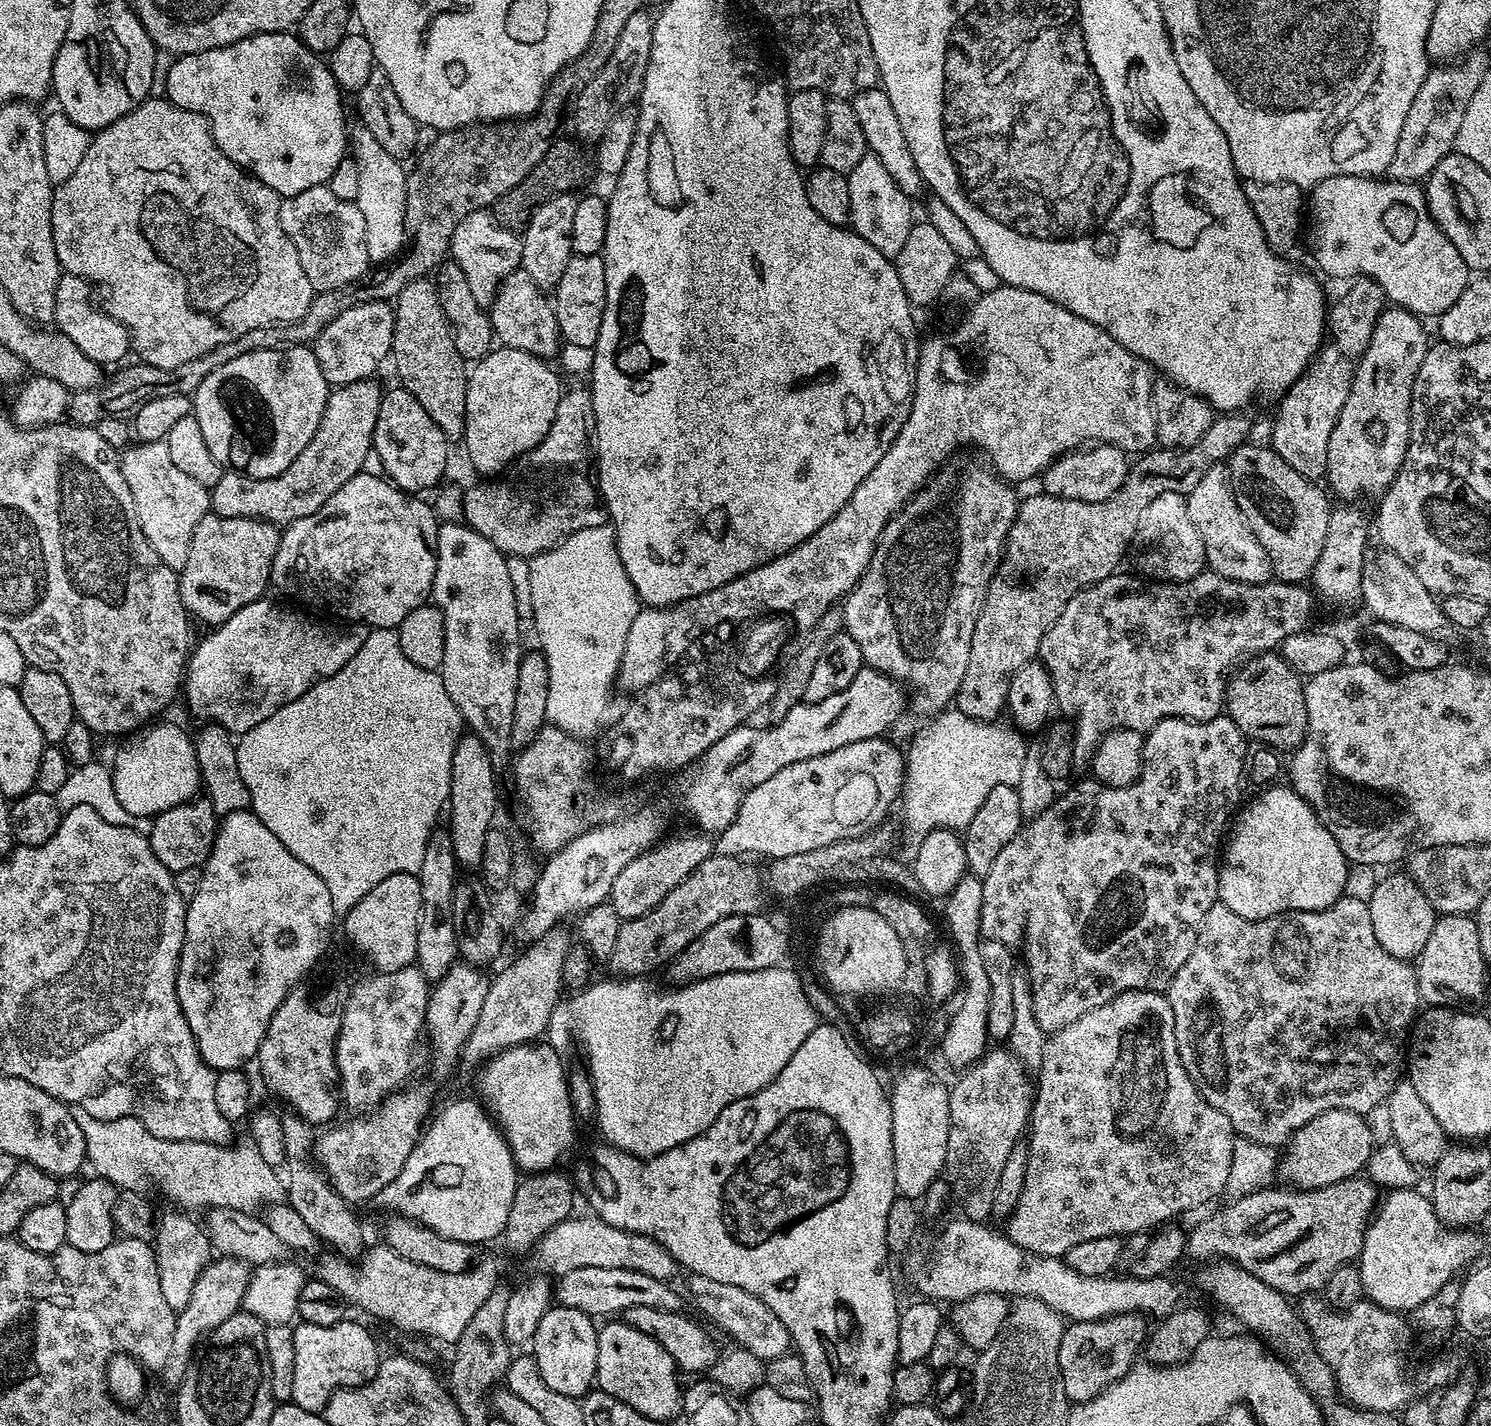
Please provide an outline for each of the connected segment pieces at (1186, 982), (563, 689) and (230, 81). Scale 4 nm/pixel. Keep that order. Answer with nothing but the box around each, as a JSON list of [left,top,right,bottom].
[[1166,895,1422,1150],[508,522,642,740],[162,31,350,198]]

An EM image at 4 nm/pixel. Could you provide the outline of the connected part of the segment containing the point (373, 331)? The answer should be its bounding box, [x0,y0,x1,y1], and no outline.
[314,300,394,386]

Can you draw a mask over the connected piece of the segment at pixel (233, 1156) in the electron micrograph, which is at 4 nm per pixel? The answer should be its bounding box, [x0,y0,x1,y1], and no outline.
[72,1108,286,1210]

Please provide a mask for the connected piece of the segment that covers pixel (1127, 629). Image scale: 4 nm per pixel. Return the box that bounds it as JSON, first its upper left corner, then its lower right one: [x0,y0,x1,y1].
[1038,570,1314,769]

